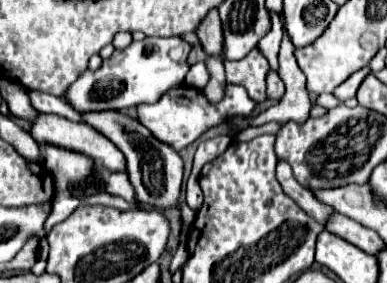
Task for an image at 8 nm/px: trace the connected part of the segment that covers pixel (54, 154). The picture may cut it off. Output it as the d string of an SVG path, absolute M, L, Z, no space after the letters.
M38 143L40 147L40 153L44 155L46 159L46 169L48 173L54 177L54 185L56 185L56 197L54 197L54 205L52 205L52 213L50 217L46 219L46 231L50 231L56 223L64 221L78 205L80 205L80 197L76 197L74 191L92 191L96 183L90 183L90 181L96 181L96 163L92 159L88 159L84 153L78 153L78 151L70 151L70 149L64 149L64 147L56 147L56 145L50 145L50 143Z

